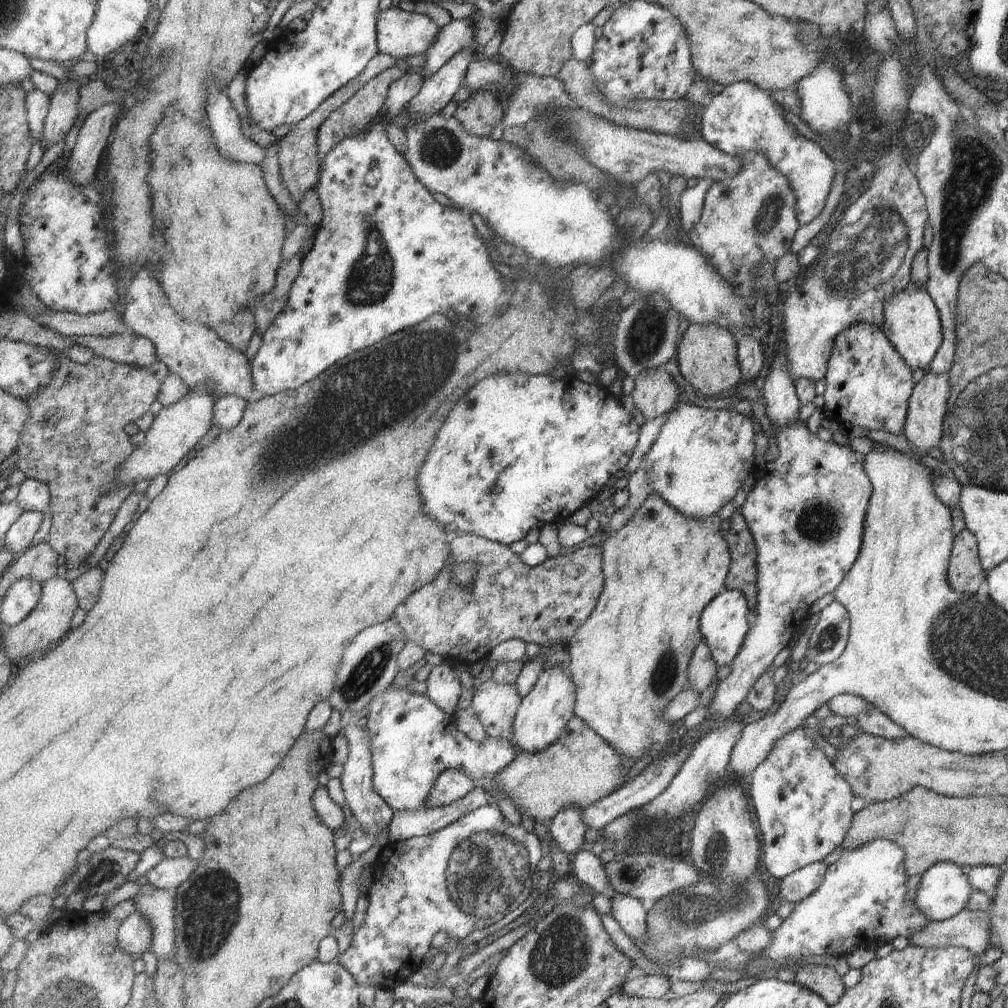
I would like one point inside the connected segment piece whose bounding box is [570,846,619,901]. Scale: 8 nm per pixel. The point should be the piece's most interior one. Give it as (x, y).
(587, 868)

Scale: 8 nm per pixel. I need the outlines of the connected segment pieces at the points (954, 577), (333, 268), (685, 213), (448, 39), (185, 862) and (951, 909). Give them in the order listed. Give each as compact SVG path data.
M963 529L952 539L947 568L948 586L954 592L971 595L978 592L985 578L975 538L969 530Z
M381 119L356 138L345 139L344 142L335 146L334 150L331 150L326 162L321 166L320 181L317 188L324 209L323 221L315 230L316 236L312 249L303 257L302 274L297 278L291 290L287 310L277 316L277 320L265 332L262 345L253 360L255 389L265 397L302 388L303 385L310 384L323 372L331 369L335 363L339 363L339 360L347 358L349 354L365 350L377 342L385 340L387 336L399 332L399 330L411 328L411 326L427 320L435 312L445 312L447 316L453 312L453 316L462 318L462 320L463 316L467 316L467 318L475 320L479 326L491 322L497 316L499 296L505 294L505 286L507 286L508 280L493 267L493 262L491 262L489 252L487 252L488 247L483 243L483 238L479 237L479 232L471 222L468 212L460 212L459 209L453 207L441 206L433 198L433 193L430 192L429 188L419 181L418 176L414 174L414 168L395 149L388 138L388 124L387 119Z
M709 178L699 179L695 186L687 188L679 198L680 220L687 234L695 228L695 224L699 221L704 196L712 183L713 180Z
M474 17L453 20L441 30L438 42L425 55L426 61L423 67L425 78L435 75L440 69L443 69L443 66L459 55L464 48L476 49L473 20Z
M189 857L166 858L149 870L146 876L152 886L172 892L191 878L191 874L195 872L197 866L199 866L199 862L191 860Z
M937 862L921 875L913 902L929 921L952 918L974 892L967 882L967 868L953 862Z

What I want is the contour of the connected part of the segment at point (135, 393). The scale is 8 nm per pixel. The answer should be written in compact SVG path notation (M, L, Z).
M62 353L53 372L53 382L43 386L41 394L27 398L31 416L19 438L17 468L28 478L45 482L51 490L52 527L47 541L57 554L66 558L67 570L81 566L94 554L107 530L111 529L121 506L136 490L133 481L125 482L119 476L123 462L137 448L125 433L125 428L151 410L151 404L158 401L163 382L169 374L170 369L162 361L151 367L139 367L112 362L95 353L89 364L78 364Z

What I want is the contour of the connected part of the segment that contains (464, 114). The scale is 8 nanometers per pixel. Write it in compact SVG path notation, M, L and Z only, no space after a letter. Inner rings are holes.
M486 90L472 92L457 107L454 118L473 137L490 137L495 126L502 124L503 106Z

